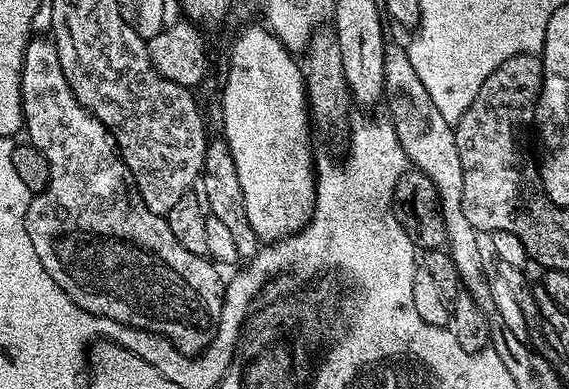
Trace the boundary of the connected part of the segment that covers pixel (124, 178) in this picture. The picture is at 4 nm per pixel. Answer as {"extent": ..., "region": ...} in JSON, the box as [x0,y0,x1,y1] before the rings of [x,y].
{"extent":[21,36,226,355],"region":[[[34,36],[28,47],[25,48],[25,62],[21,72],[21,112],[24,132],[26,134],[29,132],[28,144],[35,146],[45,156],[49,164],[47,187],[30,200],[25,212],[25,230],[31,239],[33,256],[39,259],[39,263],[43,263],[47,275],[51,275],[51,279],[55,279],[55,283],[59,283],[59,287],[63,287],[66,295],[83,311],[93,313],[97,317],[106,317],[112,321],[117,321],[120,325],[130,325],[148,333],[157,333],[169,340],[180,353],[190,355],[202,353],[211,343],[213,336],[216,335],[217,325],[221,322],[226,287],[223,277],[221,281],[222,270],[210,261],[208,256],[191,255],[191,251],[187,251],[187,247],[183,247],[179,244],[179,239],[175,239],[175,235],[171,235],[168,220],[162,214],[150,211],[143,203],[143,199],[133,183],[131,171],[125,166],[124,159],[118,153],[117,144],[109,133],[109,128],[94,113],[88,113],[71,91],[71,87],[63,75],[63,67],[59,63],[59,51],[53,46],[53,42],[48,36]]]}

